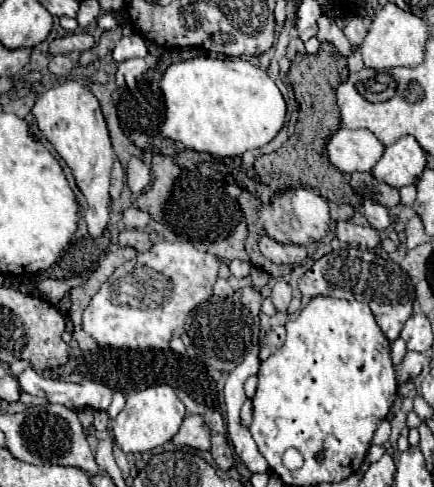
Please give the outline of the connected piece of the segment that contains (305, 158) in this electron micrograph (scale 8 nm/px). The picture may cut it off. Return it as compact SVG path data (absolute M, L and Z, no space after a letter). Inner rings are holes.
M325 42L321 46L319 54L315 54L315 56L297 54L297 58L293 60L287 80L289 80L289 84L293 84L295 98L299 102L299 122L295 126L297 142L293 146L293 136L291 136L277 152L259 156L255 160L255 170L262 182L274 192L283 192L301 184L305 188L319 190L323 198L327 198L335 204L351 204L357 208L359 200L361 200L359 194L353 188L349 188L345 176L337 168L331 166L331 162L325 154L325 146L327 146L329 138L341 128L335 88L329 84L329 72L331 72L331 62L333 62L331 52L335 52L335 46Z

